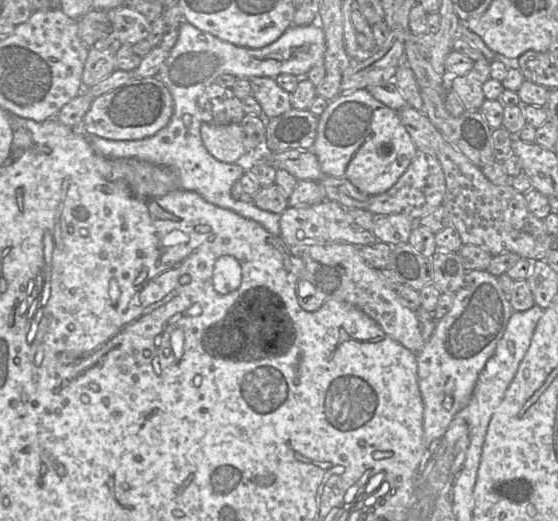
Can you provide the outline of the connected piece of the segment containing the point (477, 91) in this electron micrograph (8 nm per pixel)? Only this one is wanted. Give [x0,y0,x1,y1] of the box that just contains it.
[451,58,490,112]

